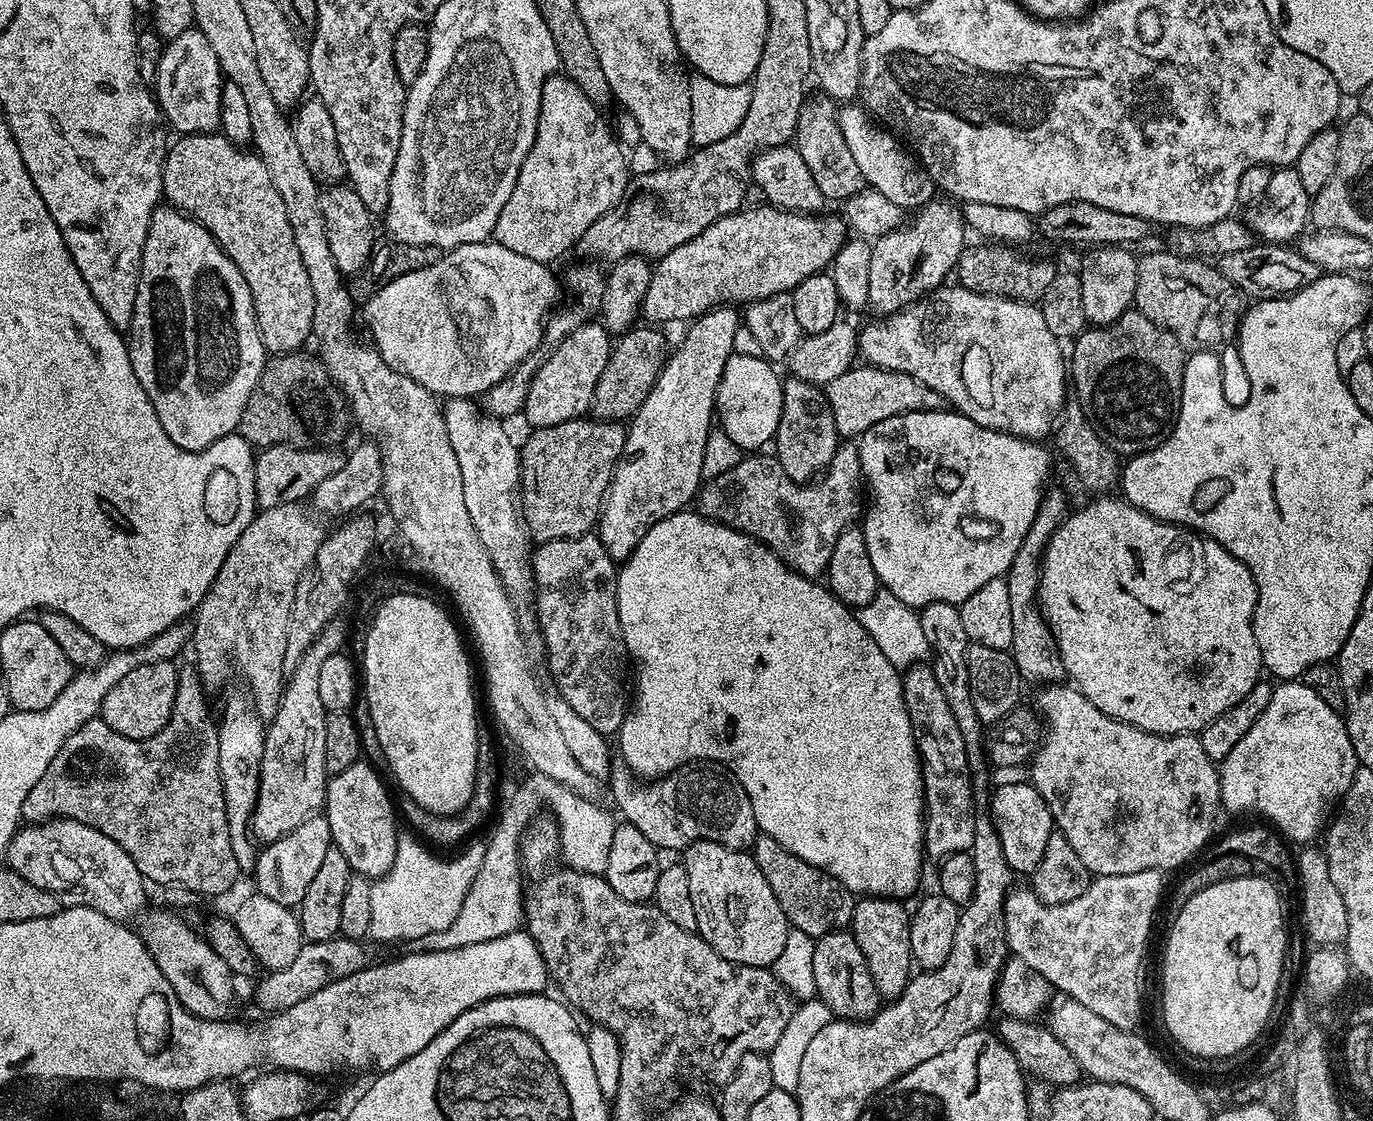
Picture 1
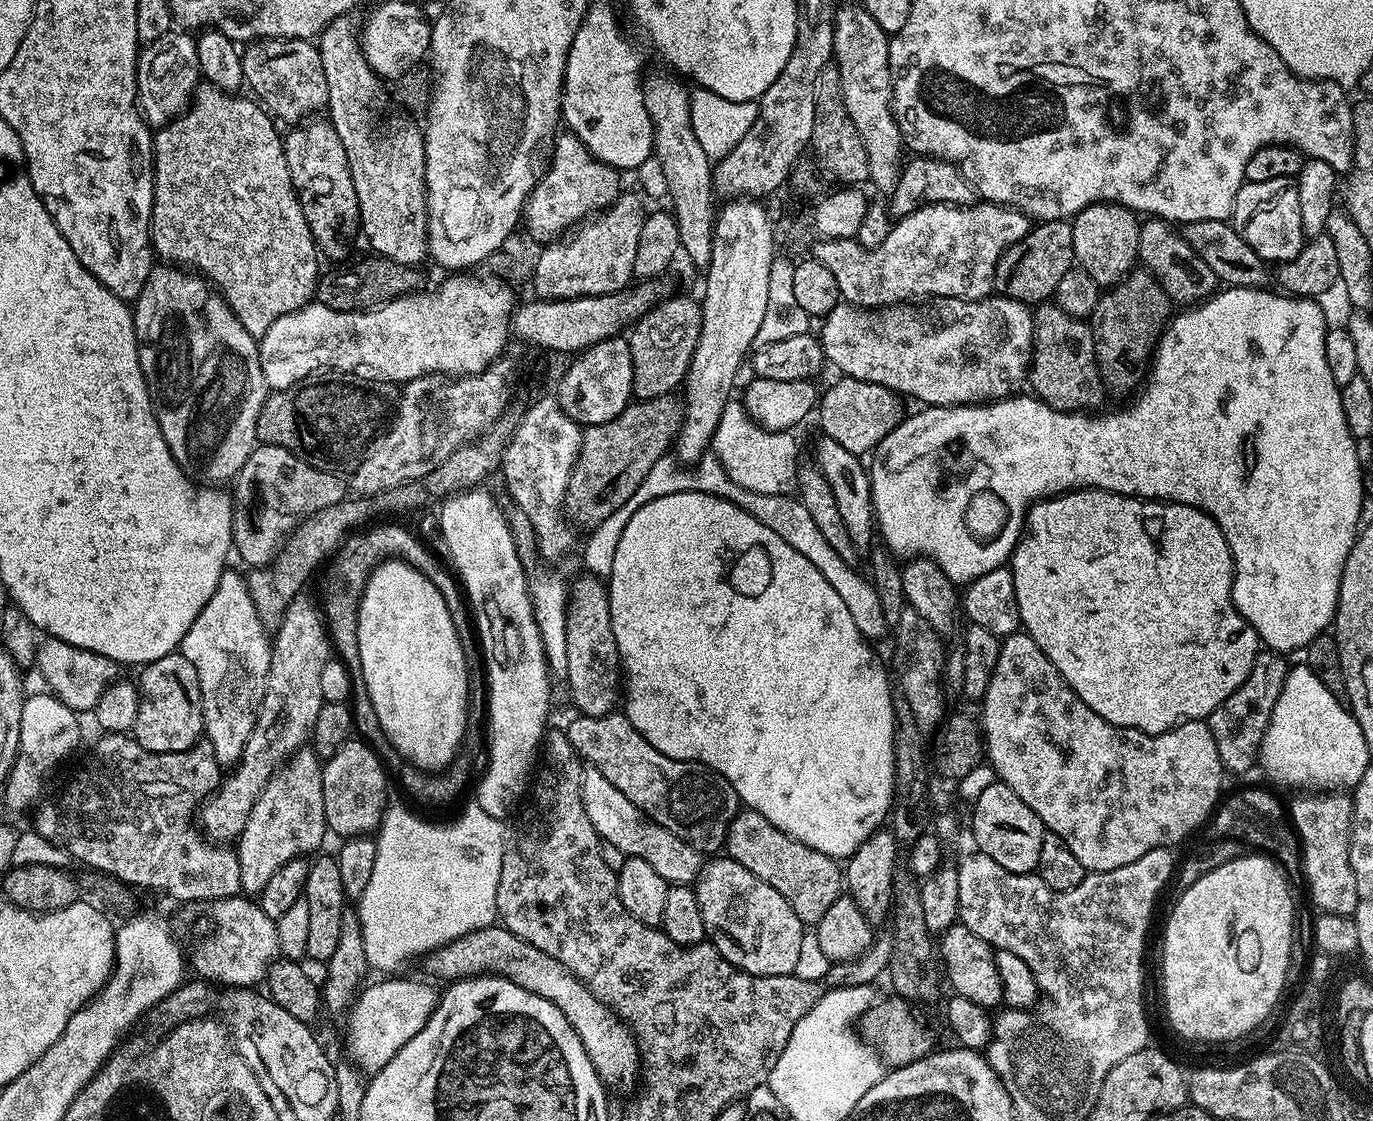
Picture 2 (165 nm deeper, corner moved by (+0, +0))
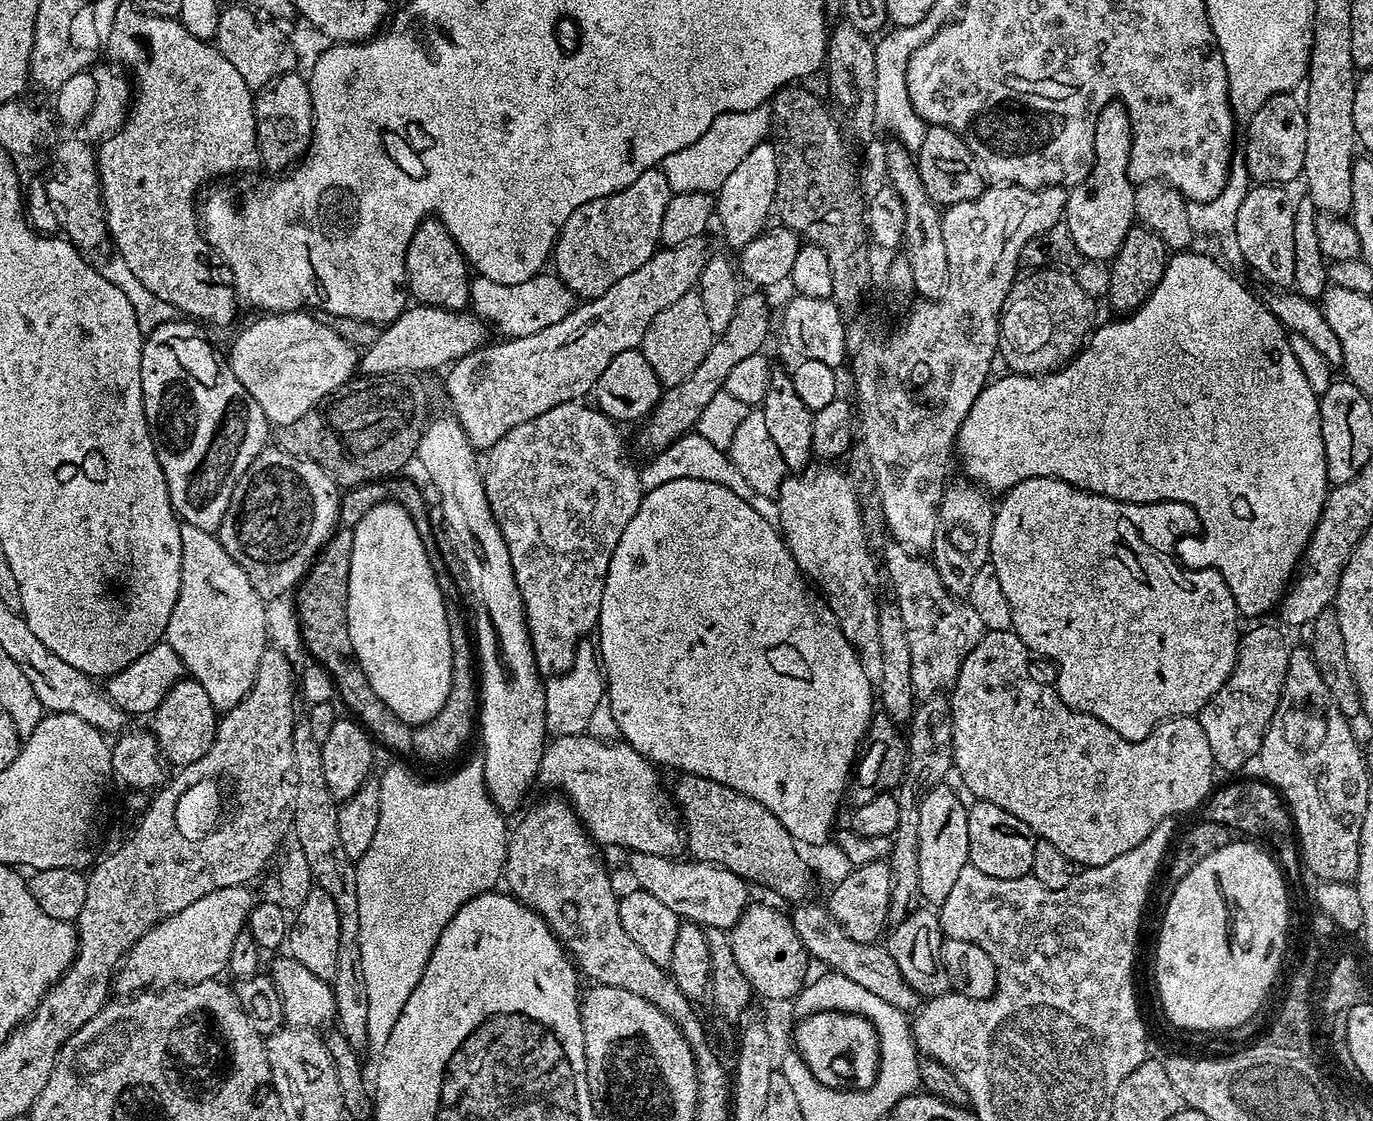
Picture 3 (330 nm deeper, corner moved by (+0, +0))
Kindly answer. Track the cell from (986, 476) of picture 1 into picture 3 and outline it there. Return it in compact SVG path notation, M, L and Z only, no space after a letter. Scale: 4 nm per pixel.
M1177 251L1164 267L1162 282L1158 282L1146 302L1135 312L1116 318L1113 324L1101 323L1091 333L1090 342L1085 343L1063 368L1042 376L1007 374L1001 380L993 379L985 384L958 430L954 452L958 464L960 460L964 467L963 475L992 494L1003 494L1026 478L1052 476L1086 492L1127 504L1173 500L1190 505L1198 514L1202 529L1201 540L1196 544L1196 557L1190 560L1191 567L1218 569L1222 578L1226 578L1226 586L1230 586L1230 594L1234 594L1237 613L1244 618L1260 616L1271 608L1273 611L1279 605L1280 597L1285 595L1305 555L1330 491L1320 429L1320 398L1302 372L1289 333L1271 312L1269 305L1264 300L1260 301L1238 277L1231 276L1218 261L1192 251Z

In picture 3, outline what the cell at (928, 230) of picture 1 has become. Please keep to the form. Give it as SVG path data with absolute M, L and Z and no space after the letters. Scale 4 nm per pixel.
M937 124L925 127L922 146L915 153L914 159L926 194L938 206L970 202L981 196L985 190L986 177L976 156L959 132Z

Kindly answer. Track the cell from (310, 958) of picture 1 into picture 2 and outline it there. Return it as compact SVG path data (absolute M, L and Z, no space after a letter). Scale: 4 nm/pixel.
M503 926L479 928L462 938L452 940L443 948L436 949L425 962L432 968L433 974L438 979L444 980L443 982L464 980L467 976L483 974L506 976L518 986L558 1006L566 1022L570 1022L570 1026L578 1034L594 1070L609 1089L627 1082L628 1076L624 1073L624 1064L632 1068L641 1059L640 1045L637 1044L632 1029L608 1005L603 1004L571 970L562 966L558 958L550 958L550 954L538 950L538 946L530 946L530 942L518 938L508 928Z

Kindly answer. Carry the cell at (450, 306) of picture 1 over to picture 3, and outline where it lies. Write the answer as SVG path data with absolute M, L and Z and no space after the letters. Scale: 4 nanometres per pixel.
M304 310L261 315L261 320L242 329L232 344L230 363L234 374L262 406L269 425L289 424L302 418L306 410L323 405L357 375L356 345L339 336L331 323L323 324L312 316L315 315Z

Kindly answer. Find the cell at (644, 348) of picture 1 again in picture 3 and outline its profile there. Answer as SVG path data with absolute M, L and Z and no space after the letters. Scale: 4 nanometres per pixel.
M693 290L682 294L678 302L666 306L666 310L662 310L652 319L644 335L642 351L654 374L658 374L661 385L671 386L690 378L694 370L698 370L702 358L706 358L710 350L713 339L714 334L710 330L710 322L706 319L700 293Z

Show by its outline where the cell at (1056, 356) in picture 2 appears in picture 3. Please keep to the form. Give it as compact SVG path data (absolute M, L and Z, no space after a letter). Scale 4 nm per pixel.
M1063 267L1038 268L1027 274L1029 276L1021 275L1012 285L1000 312L998 352L1013 373L1042 376L1063 368L1084 347L1097 323L1097 301L1082 290L1075 275Z

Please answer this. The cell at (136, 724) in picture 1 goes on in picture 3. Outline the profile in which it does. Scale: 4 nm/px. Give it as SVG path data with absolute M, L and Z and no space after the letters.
M181 678L170 690L170 694L166 694L166 698L156 707L151 720L151 731L155 735L157 744L164 751L164 757L169 765L183 766L198 762L198 758L202 758L202 754L210 750L216 737L218 713L210 702L206 690L202 690L197 680Z

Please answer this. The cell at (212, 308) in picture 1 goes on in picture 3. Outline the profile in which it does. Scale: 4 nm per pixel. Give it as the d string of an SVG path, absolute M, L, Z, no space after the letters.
M177 318L147 333L140 377L148 431L152 433L172 508L183 523L215 533L230 506L237 482L269 443L270 425L262 406L258 406L250 390L238 382L231 363L224 361L223 364L211 342L200 336L200 328L201 325L191 319Z

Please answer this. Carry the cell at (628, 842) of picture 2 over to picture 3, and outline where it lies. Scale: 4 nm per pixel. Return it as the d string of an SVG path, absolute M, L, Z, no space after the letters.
M637 852L631 858L632 872L643 891L654 894L660 902L666 902L666 906L685 921L705 929L731 930L750 903L749 885L741 876L735 876L729 868L721 868L719 864L705 864L695 858L679 864L679 859L652 856L649 852Z

